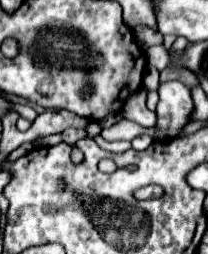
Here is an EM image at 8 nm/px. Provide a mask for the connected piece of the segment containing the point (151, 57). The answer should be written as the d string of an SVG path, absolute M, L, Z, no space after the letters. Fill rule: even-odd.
M160 45L150 47L150 49L146 51L146 57L148 57L148 61L150 61L152 65L158 67L158 71L164 71L164 69L170 67L170 63L174 61L172 55L168 53L168 49L164 49L164 47L160 47Z

